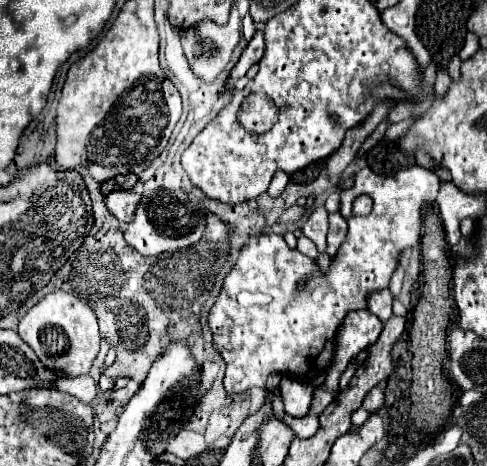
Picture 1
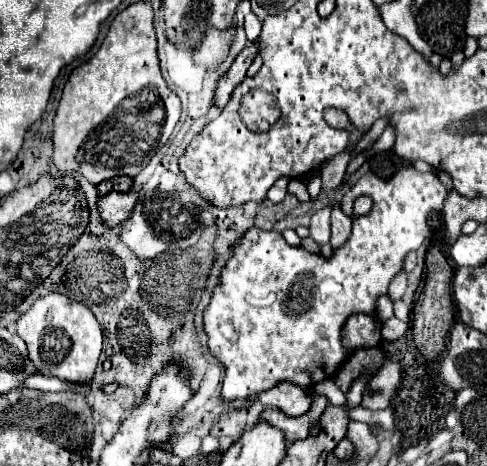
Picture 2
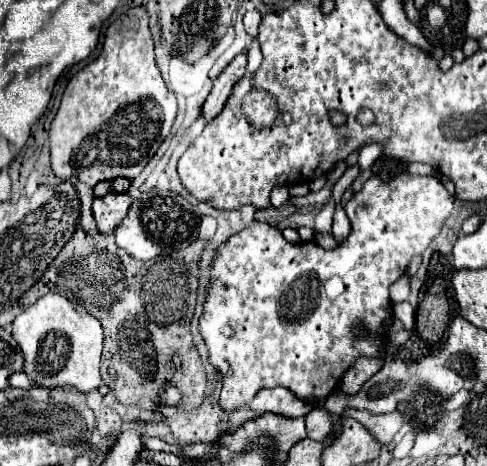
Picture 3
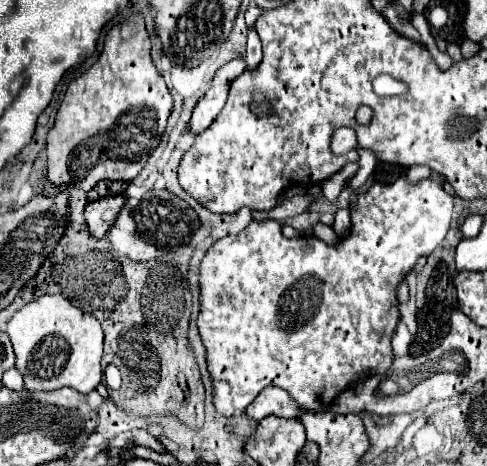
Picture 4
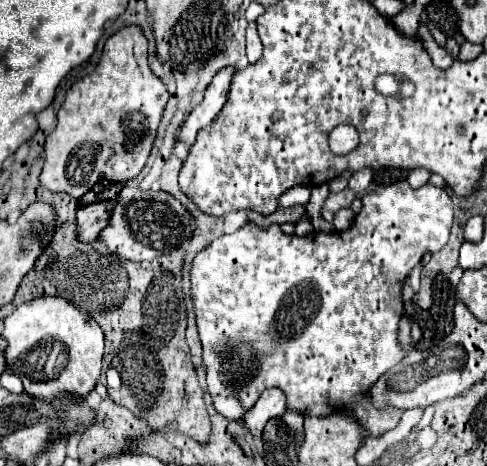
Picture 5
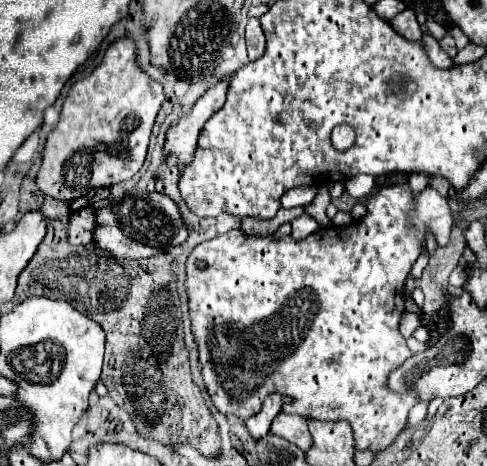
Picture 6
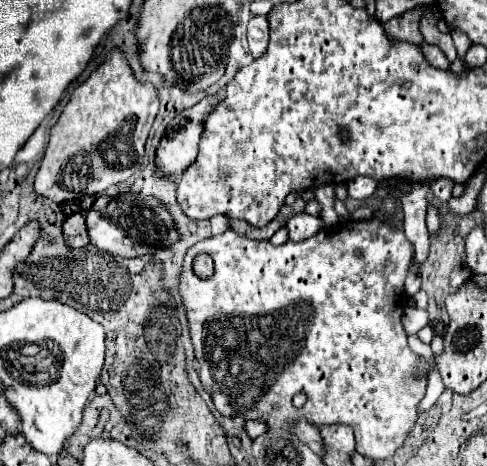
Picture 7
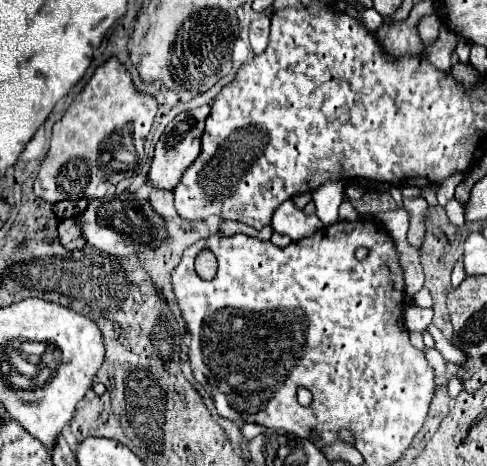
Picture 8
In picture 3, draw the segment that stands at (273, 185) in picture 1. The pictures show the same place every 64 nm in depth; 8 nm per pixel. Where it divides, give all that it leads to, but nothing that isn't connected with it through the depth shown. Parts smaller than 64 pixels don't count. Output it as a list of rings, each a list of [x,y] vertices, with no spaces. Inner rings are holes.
[[[278,185],[275,186],[270,194],[270,201],[273,206],[281,206],[286,203],[290,198],[288,186]]]

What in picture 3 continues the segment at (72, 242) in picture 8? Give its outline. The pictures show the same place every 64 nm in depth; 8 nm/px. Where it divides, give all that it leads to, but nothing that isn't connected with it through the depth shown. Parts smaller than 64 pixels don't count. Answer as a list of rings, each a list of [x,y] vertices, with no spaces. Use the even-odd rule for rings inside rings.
[[[110,192],[102,198],[96,198],[92,204],[92,210],[100,232],[108,232],[108,234],[114,232],[116,226],[124,220],[124,212],[128,212],[130,206],[132,206],[130,194]]]

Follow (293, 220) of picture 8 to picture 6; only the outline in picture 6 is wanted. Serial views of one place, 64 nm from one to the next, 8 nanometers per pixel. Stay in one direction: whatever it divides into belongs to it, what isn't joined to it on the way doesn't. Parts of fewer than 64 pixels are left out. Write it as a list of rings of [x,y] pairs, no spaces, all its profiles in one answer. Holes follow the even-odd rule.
[[[302,214],[300,218],[296,218],[296,220],[292,222],[292,238],[294,238],[294,240],[302,240],[302,238],[310,236],[310,234],[316,232],[316,230],[318,230],[318,224],[316,224],[316,220],[310,218],[308,214]]]

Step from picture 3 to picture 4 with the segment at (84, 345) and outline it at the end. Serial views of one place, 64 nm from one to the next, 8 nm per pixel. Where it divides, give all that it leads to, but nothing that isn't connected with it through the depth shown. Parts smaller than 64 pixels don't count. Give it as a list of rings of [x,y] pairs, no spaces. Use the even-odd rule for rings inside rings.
[[[46,294],[34,302],[26,304],[22,310],[18,310],[10,318],[6,332],[8,332],[14,352],[16,352],[16,368],[24,376],[24,384],[28,390],[56,390],[56,388],[70,386],[82,394],[88,394],[102,382],[102,368],[100,368],[102,338],[104,338],[102,326],[92,314],[82,312],[64,296]]]

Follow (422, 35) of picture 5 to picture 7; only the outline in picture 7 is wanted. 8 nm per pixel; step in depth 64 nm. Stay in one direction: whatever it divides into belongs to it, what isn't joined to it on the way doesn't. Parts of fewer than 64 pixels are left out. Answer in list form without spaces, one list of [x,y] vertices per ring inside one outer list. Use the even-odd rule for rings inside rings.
[[[424,42],[424,44],[422,44],[422,52],[424,52],[424,56],[428,58],[428,62],[430,62],[432,66],[436,66],[436,68],[448,68],[448,66],[450,66],[448,58],[444,56],[444,52],[442,52],[438,46],[432,46],[432,44]]]

